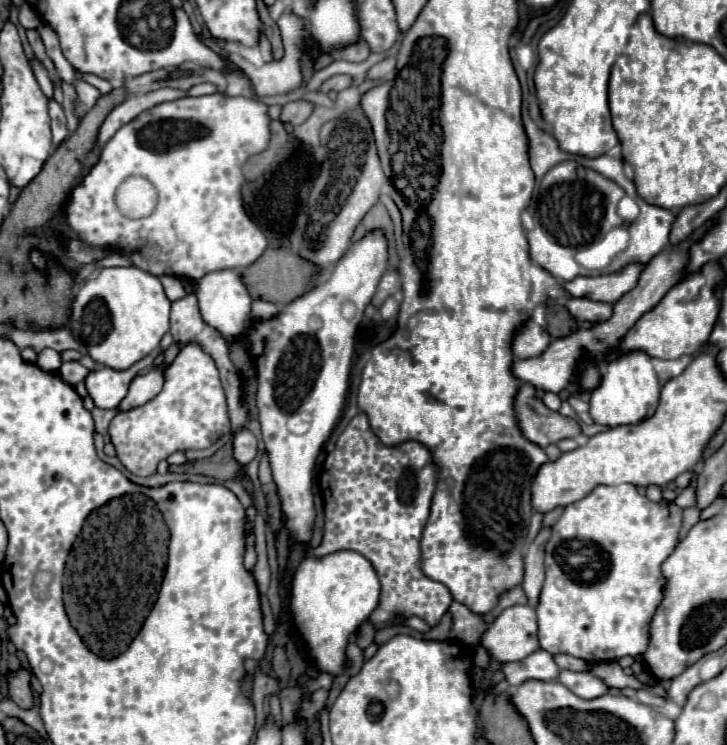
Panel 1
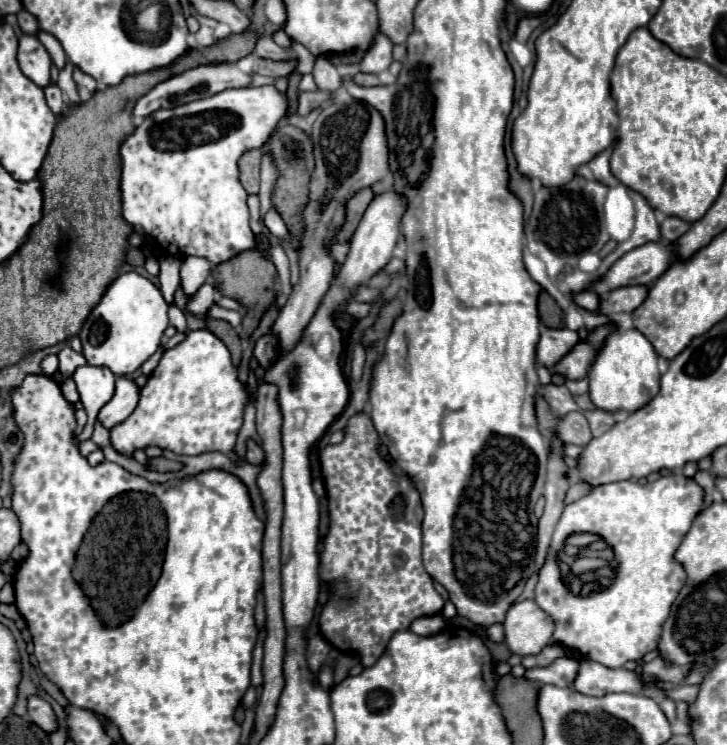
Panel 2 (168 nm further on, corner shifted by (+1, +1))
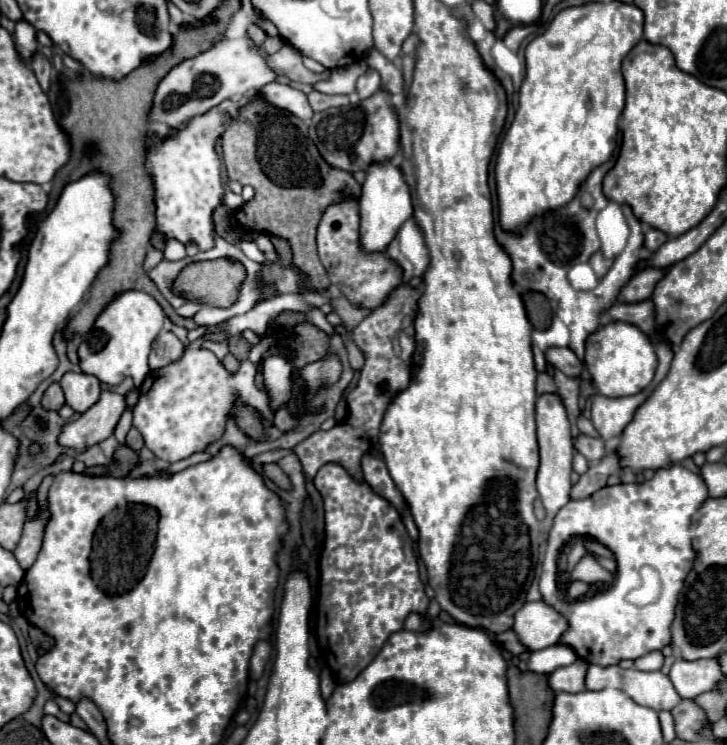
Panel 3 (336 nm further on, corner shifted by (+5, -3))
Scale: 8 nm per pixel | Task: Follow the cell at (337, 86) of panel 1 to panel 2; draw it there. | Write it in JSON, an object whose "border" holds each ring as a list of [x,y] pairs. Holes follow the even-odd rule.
{"border":[[[355,72],[353,82],[359,84],[359,86],[377,86],[377,84],[381,84],[375,74],[367,74],[367,72]]]}

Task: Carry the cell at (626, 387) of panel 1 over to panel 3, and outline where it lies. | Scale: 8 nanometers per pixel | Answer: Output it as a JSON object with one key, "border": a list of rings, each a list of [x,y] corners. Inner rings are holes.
{"border":[[[607,322],[589,334],[585,342],[585,366],[599,394],[619,398],[641,392],[649,386],[657,370],[657,354],[647,334],[627,322]]]}

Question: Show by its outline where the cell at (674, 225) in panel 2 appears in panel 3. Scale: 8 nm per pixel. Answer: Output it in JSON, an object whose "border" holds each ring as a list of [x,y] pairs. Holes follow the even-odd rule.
{"border":[[[651,228],[651,230],[645,232],[645,248],[647,248],[649,252],[655,252],[655,250],[657,250],[661,244],[665,244],[667,240],[669,240],[669,236],[663,234],[661,230]]]}

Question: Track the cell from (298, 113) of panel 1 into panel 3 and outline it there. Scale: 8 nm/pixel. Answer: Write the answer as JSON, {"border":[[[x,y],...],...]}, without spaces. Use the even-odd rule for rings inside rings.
{"border":[[[313,90],[309,94],[309,102],[311,102],[311,108],[315,112],[319,112],[319,110],[327,110],[331,106],[347,106],[349,96],[345,96],[345,94],[321,94],[321,92]]]}

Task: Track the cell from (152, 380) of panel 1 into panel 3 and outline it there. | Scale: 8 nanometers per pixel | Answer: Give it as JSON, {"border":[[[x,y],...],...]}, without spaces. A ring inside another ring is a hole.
{"border":[[[103,392],[87,412],[63,426],[59,434],[59,444],[75,452],[85,452],[87,448],[103,442],[113,434],[123,412],[125,396],[115,392]]]}

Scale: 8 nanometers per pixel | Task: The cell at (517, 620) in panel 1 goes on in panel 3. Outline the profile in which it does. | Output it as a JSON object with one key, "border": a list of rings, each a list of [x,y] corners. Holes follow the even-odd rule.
{"border":[[[543,600],[527,602],[515,614],[515,626],[513,626],[519,640],[533,652],[559,644],[561,634],[567,628],[569,622]]]}

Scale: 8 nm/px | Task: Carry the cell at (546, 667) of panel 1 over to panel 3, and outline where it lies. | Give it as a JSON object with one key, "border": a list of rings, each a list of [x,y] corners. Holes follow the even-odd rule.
{"border":[[[577,660],[569,666],[557,668],[551,678],[549,684],[555,692],[583,692],[585,690],[585,674],[587,674],[589,664],[583,660]]]}

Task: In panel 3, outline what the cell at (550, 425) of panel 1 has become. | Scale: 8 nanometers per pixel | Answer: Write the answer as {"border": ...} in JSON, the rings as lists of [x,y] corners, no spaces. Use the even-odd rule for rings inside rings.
{"border":[[[581,434],[577,440],[575,440],[575,448],[579,454],[583,454],[589,462],[599,462],[603,456],[605,456],[605,442],[601,438],[591,438],[591,436],[585,436]]]}

